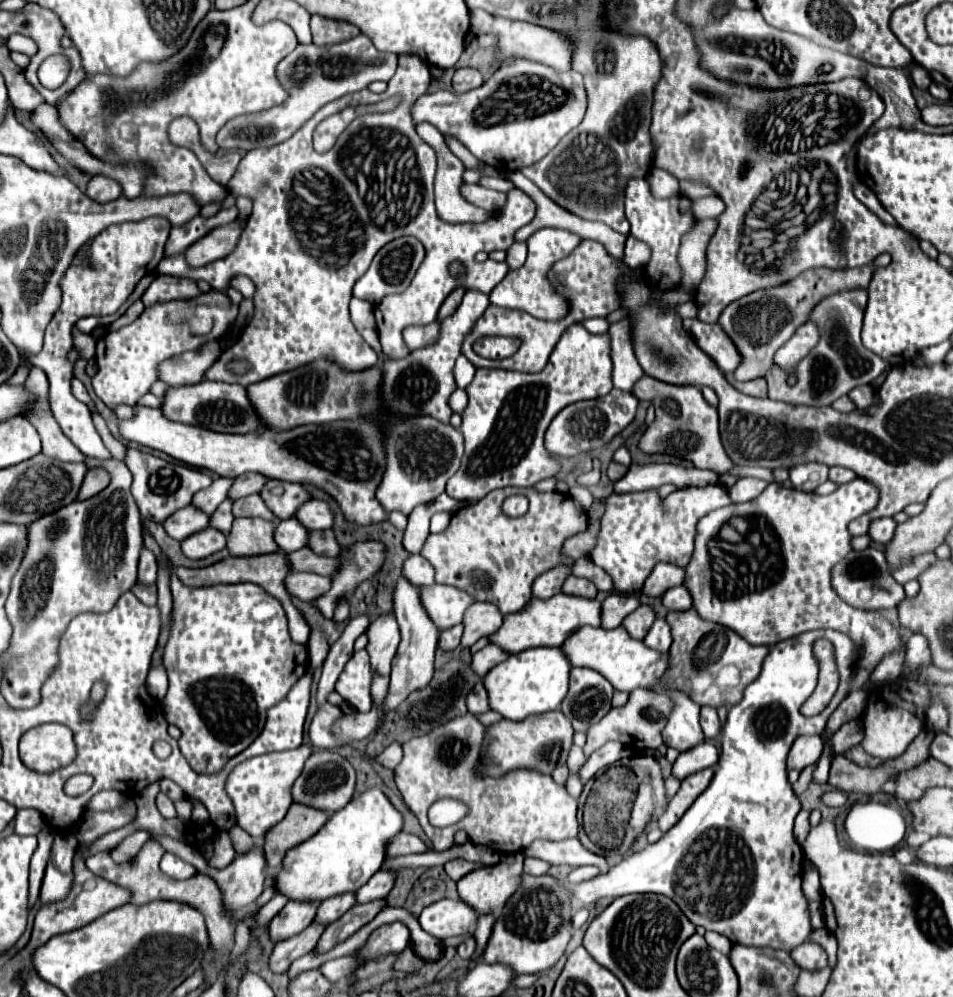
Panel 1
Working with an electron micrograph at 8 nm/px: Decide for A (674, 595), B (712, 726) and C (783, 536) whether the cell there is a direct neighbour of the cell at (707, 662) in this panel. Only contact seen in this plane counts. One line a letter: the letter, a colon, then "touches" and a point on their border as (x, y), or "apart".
A: touches (681, 610)
B: touches (709, 705)
C: touches (730, 628)

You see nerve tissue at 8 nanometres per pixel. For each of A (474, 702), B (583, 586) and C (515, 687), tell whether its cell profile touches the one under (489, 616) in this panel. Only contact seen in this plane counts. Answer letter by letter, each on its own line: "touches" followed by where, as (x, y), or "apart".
A: apart
B: apart
C: apart

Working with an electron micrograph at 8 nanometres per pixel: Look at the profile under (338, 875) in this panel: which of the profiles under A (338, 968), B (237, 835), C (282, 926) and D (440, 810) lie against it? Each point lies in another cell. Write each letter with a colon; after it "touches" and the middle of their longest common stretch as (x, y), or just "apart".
A: apart
B: apart
C: touches (305, 900)
D: apart

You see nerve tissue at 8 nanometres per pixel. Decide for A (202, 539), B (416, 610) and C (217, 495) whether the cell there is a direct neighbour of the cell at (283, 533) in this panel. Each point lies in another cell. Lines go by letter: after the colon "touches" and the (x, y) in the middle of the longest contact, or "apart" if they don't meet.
A: apart
B: apart
C: apart

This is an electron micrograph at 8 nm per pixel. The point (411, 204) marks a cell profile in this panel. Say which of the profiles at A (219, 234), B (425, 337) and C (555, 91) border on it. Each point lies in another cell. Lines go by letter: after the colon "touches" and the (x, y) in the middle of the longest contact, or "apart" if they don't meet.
A: touches (216, 259)
B: touches (413, 325)
C: touches (411, 106)

